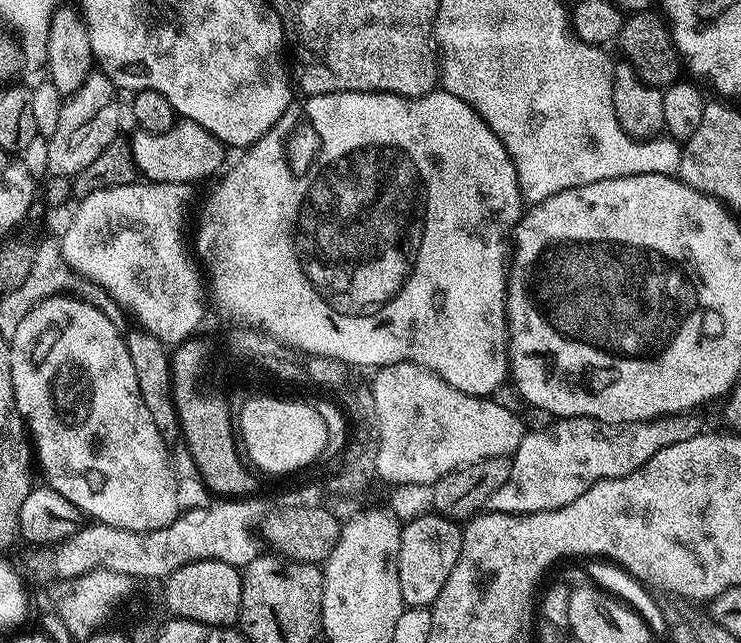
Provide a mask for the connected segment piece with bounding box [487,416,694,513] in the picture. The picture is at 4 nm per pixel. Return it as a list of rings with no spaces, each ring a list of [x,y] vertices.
[[[589,416],[553,419],[546,430],[525,431],[518,450],[510,459],[510,478],[494,490],[487,507],[493,512],[545,512],[570,506],[578,494],[586,494],[592,484],[622,478],[638,470],[658,450],[693,435],[686,418],[639,420],[633,424],[611,424]]]

